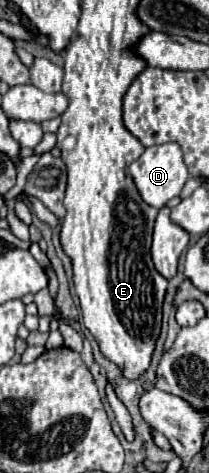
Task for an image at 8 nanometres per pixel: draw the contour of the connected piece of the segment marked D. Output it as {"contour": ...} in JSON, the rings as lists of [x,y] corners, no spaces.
{"contour":[[[165,142],[159,146],[149,146],[143,156],[139,160],[135,160],[129,166],[129,174],[141,194],[141,198],[155,208],[163,208],[171,198],[179,196],[185,180],[189,178],[187,166],[183,162],[183,152],[181,146],[177,146],[177,142]]]}

